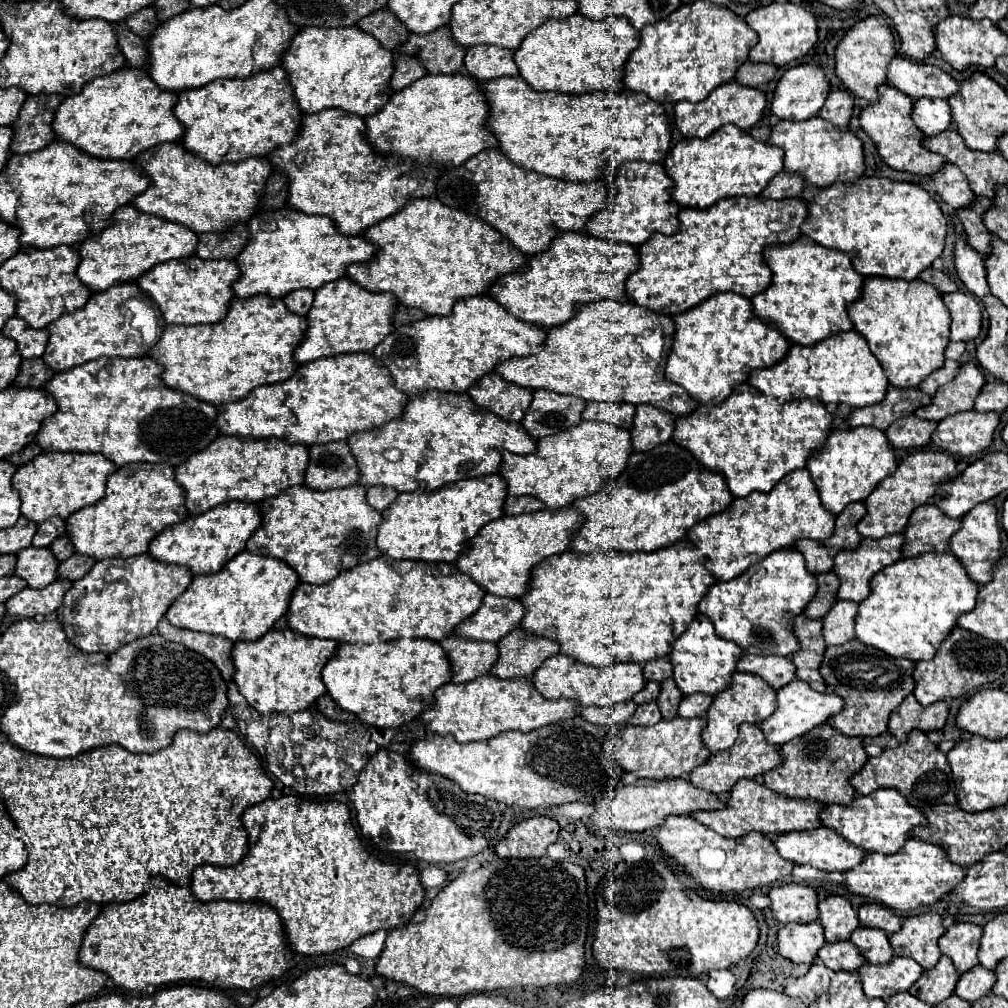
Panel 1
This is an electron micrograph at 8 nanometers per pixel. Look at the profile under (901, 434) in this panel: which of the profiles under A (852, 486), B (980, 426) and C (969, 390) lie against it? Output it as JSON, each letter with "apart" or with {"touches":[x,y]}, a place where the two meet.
{"A":{"touches":[889,439]},"B":{"touches":[933,433]},"C":{"touches":[925,418]}}

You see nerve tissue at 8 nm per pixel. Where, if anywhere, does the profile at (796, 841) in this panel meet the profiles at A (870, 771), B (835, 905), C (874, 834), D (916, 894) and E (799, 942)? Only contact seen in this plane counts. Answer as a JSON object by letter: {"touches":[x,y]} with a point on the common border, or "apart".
{"A":"apart","B":"apart","C":{"touches":[845,837]},"D":{"touches":[857,865]},"E":"apart"}

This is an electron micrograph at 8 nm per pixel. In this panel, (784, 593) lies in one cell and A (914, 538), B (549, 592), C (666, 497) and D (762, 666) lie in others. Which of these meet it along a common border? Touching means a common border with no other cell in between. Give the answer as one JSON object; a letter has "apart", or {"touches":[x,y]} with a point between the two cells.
{"A":"apart","B":{"touches":[704,596]},"C":"apart","D":{"touches":[768,655]}}

